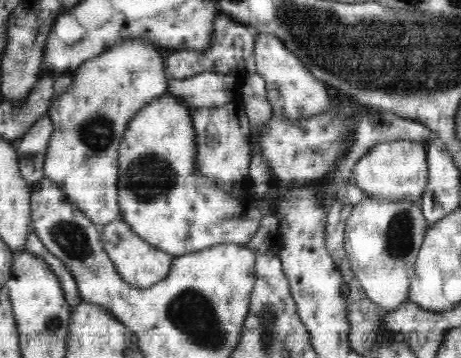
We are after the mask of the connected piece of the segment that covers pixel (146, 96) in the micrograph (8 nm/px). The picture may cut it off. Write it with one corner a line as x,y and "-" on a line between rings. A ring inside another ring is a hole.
145,39
118,42
80,64
66,92
56,95
48,107
46,115
52,120
53,129
44,161
44,175
56,182
66,197
97,227
108,225
121,217
117,192
120,140
136,112
158,98
158,95
166,93
169,77
166,73
165,54
164,49

